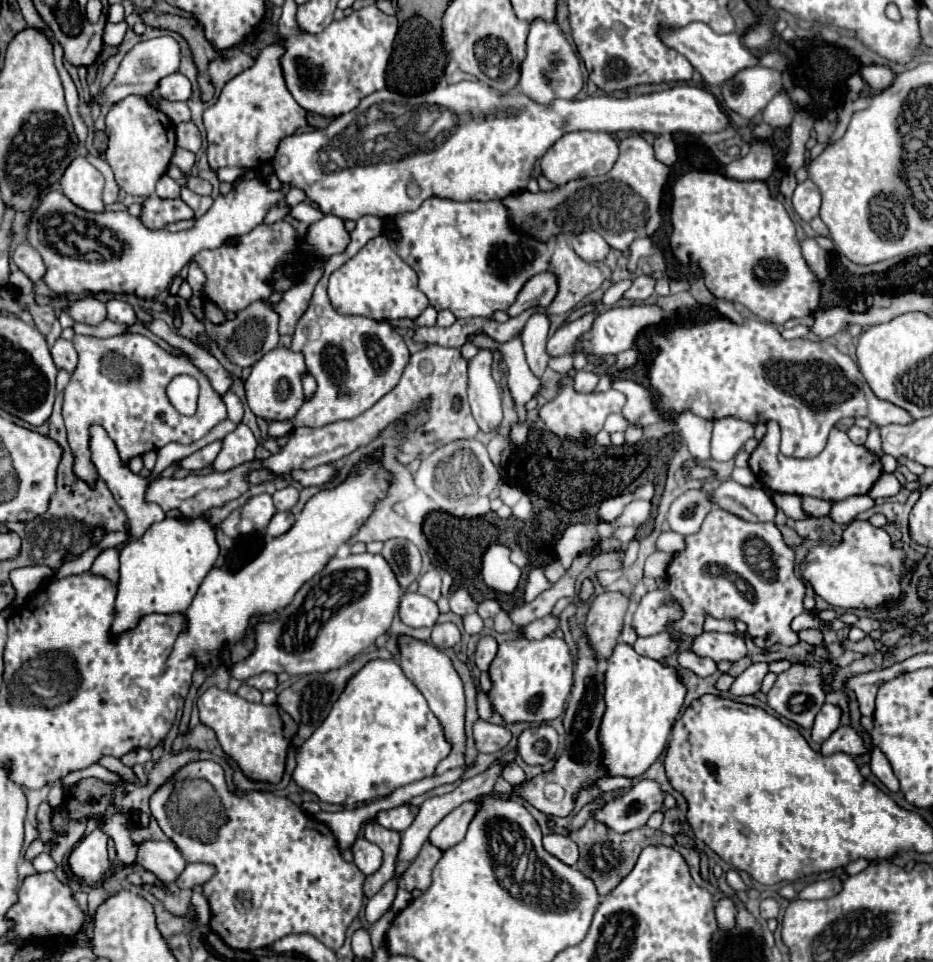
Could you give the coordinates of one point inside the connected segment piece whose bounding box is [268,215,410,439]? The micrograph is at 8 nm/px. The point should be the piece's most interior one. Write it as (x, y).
(363, 360)

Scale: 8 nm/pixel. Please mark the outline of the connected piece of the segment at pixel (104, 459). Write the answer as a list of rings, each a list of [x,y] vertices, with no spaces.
[[[94,425],[90,429],[90,451],[92,451],[92,461],[98,469],[98,475],[102,481],[108,483],[116,503],[122,507],[122,511],[126,513],[128,517],[128,523],[130,523],[130,535],[132,537],[142,537],[144,531],[156,523],[156,521],[162,521],[166,517],[166,513],[162,511],[162,507],[158,507],[156,503],[146,503],[144,499],[144,493],[146,493],[146,487],[148,487],[148,479],[142,479],[140,475],[134,475],[120,459],[118,451],[116,451],[116,445],[114,441],[106,435],[106,431],[100,427],[100,425]]]

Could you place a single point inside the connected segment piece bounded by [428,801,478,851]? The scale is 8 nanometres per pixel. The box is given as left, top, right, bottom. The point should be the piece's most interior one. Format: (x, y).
(451, 829)

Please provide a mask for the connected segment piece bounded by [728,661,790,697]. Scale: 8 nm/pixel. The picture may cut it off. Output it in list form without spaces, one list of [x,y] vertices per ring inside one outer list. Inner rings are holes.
[[[788,661],[754,663],[754,665],[750,665],[744,673],[740,673],[740,675],[734,679],[734,683],[730,685],[728,691],[730,691],[734,697],[740,697],[740,695],[754,695],[754,693],[758,693],[760,683],[762,683],[762,679],[764,679],[764,675],[766,675],[768,671],[782,673],[782,671],[786,671],[788,667],[790,667]]]

